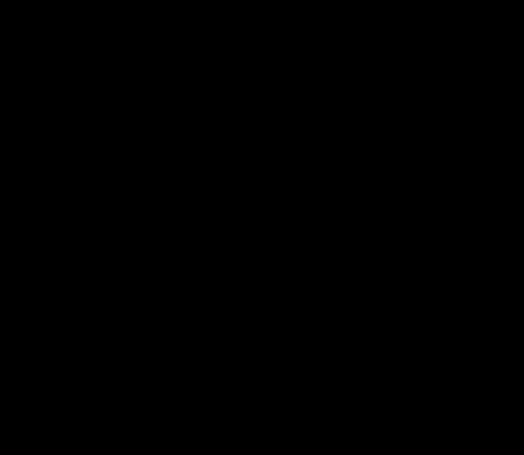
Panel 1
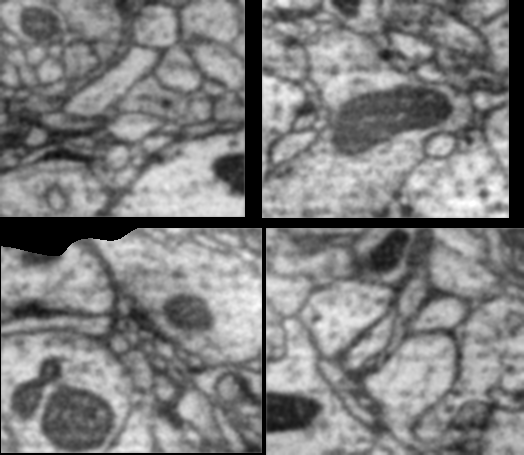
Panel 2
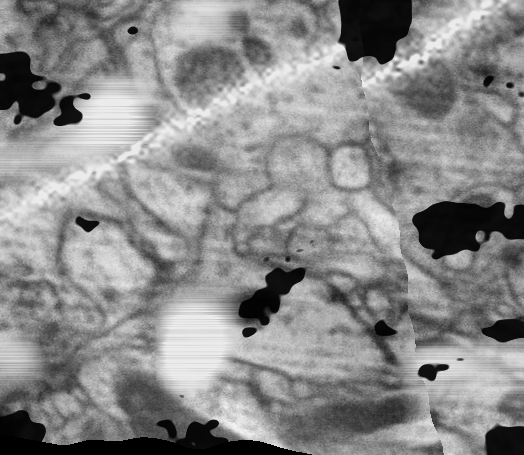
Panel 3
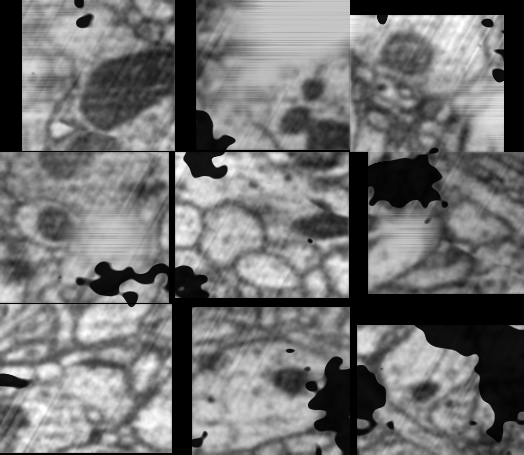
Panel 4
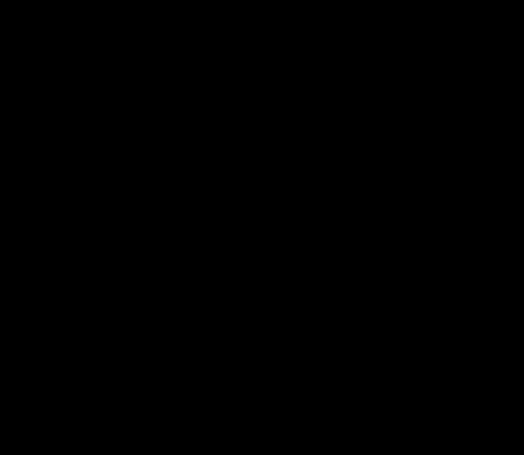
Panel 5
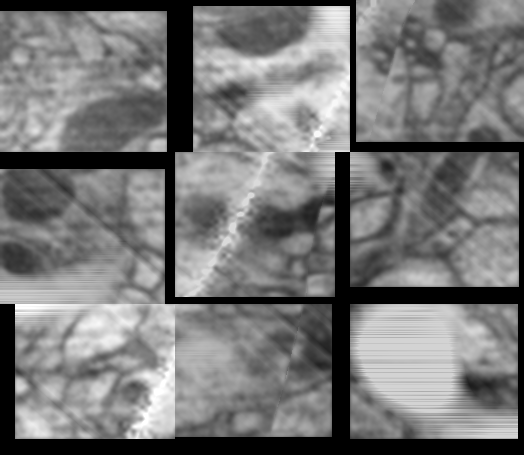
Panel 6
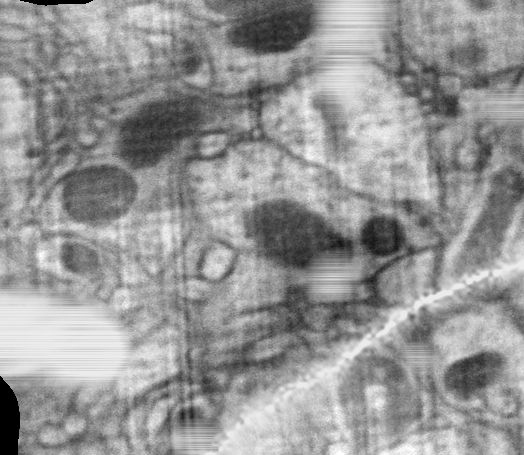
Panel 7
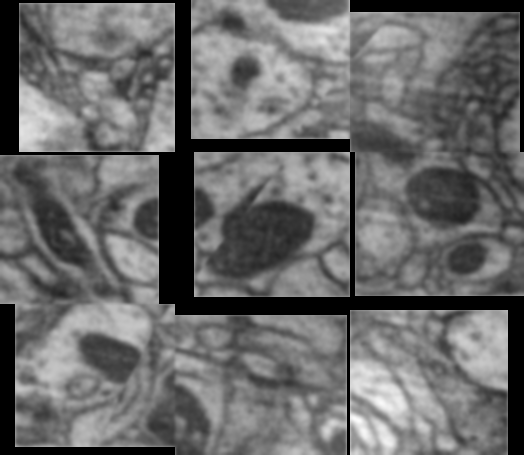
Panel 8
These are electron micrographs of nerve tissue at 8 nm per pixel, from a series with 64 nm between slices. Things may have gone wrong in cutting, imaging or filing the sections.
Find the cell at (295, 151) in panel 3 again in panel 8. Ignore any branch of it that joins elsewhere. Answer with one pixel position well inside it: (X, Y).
(303, 287)

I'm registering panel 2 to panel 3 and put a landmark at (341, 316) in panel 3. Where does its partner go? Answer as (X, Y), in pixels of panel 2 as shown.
(151, 177)

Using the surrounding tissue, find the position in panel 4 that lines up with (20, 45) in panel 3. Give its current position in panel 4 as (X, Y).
(488, 141)

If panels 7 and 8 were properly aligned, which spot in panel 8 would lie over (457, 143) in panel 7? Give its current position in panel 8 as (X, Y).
(116, 126)

